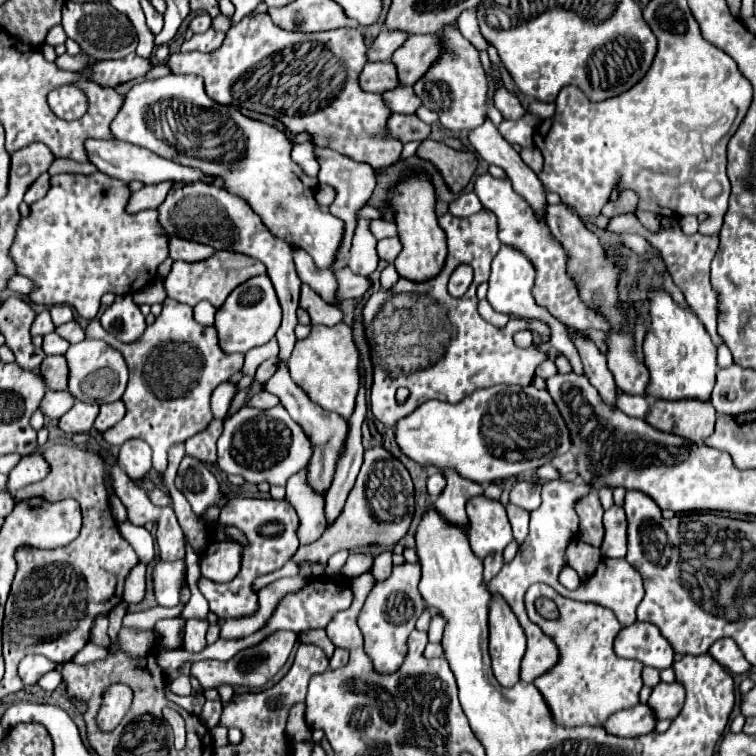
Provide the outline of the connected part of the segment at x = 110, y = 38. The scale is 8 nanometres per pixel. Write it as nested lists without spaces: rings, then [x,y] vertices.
[[[66,1],[62,7],[62,27],[70,39],[74,39],[82,53],[88,53],[92,59],[122,59],[136,51],[138,37],[130,19],[116,11],[108,1],[98,3],[74,3]]]

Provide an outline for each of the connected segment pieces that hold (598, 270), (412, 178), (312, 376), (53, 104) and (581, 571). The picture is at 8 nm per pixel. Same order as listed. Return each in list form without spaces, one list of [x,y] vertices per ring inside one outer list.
[[[564,203],[558,205],[548,205],[546,211],[546,223],[552,231],[552,235],[562,243],[562,247],[568,251],[570,259],[568,259],[568,271],[574,275],[580,295],[582,299],[592,305],[596,311],[602,311],[612,325],[620,327],[622,321],[626,319],[624,313],[620,313],[618,309],[618,289],[616,289],[616,279],[618,279],[618,271],[612,263],[608,263],[606,251],[602,247],[602,243],[598,241],[598,237],[580,221],[580,217],[576,213],[572,213],[572,209]]]
[[[410,171],[404,181],[396,189],[396,197],[392,199],[392,207],[396,211],[396,225],[402,241],[402,253],[396,257],[394,267],[402,279],[410,279],[414,283],[430,281],[438,275],[440,267],[444,267],[446,259],[446,235],[436,221],[436,199],[434,187],[430,179],[422,171]]]
[[[346,323],[338,327],[312,327],[310,335],[296,341],[292,357],[288,359],[288,369],[292,379],[310,395],[310,399],[322,409],[334,411],[348,419],[354,411],[354,399],[358,393],[358,351],[352,339],[352,329]]]
[[[62,85],[54,89],[48,95],[48,105],[60,119],[66,121],[80,119],[88,111],[88,99],[84,91],[76,85]]]
[[[574,541],[568,547],[566,557],[568,557],[568,565],[580,575],[580,581],[584,583],[596,571],[602,553],[596,547],[592,547],[592,545],[586,545],[582,541]]]

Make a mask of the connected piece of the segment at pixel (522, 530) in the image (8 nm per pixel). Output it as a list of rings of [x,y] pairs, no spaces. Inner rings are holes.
[[[512,503],[506,505],[506,511],[508,511],[508,519],[510,519],[510,525],[512,525],[512,531],[514,531],[514,539],[518,543],[522,543],[528,535],[528,511],[524,511],[522,507],[516,507]]]

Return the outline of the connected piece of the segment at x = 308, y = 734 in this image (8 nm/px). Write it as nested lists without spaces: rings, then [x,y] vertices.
[[[298,703],[290,711],[290,719],[288,719],[288,727],[286,729],[288,729],[288,737],[292,741],[310,741],[312,739],[312,729],[306,725],[304,711],[306,711],[304,703]]]

